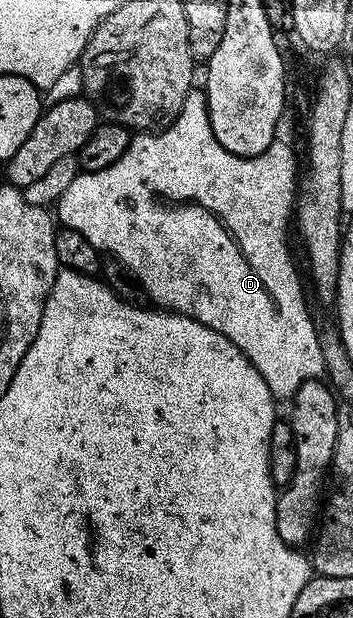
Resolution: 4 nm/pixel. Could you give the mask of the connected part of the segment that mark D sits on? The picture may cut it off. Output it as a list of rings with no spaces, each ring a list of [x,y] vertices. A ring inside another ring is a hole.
[[[191,89],[188,97],[184,101],[184,105],[180,109],[180,113],[174,118],[174,122],[169,124],[161,133],[142,133],[137,137],[131,138],[130,148],[124,153],[124,157],[120,157],[120,161],[116,161],[107,168],[100,169],[99,172],[82,171],[76,177],[76,181],[72,181],[72,185],[68,185],[66,192],[60,196],[56,204],[56,219],[61,226],[71,227],[76,233],[80,233],[80,237],[84,237],[92,244],[100,253],[105,253],[107,256],[113,257],[121,261],[124,265],[128,265],[128,269],[132,269],[132,273],[140,281],[140,285],[145,289],[147,296],[151,300],[155,299],[159,308],[167,311],[175,311],[178,315],[187,315],[196,321],[200,321],[204,325],[208,325],[212,329],[216,329],[216,333],[220,333],[224,337],[228,337],[228,341],[232,341],[232,345],[236,345],[236,349],[240,349],[244,353],[244,357],[248,357],[248,361],[252,361],[254,368],[260,373],[260,377],[264,377],[264,381],[268,385],[268,389],[273,393],[275,400],[289,400],[293,395],[300,390],[309,379],[317,379],[323,374],[322,354],[320,353],[320,341],[318,340],[319,328],[314,327],[314,319],[310,316],[310,311],[306,308],[306,299],[302,296],[302,283],[298,280],[298,271],[294,268],[294,259],[290,256],[290,247],[286,244],[286,226],[291,226],[292,223],[292,208],[296,203],[296,171],[294,175],[294,151],[288,144],[282,141],[275,143],[265,151],[263,155],[257,155],[251,159],[245,159],[239,155],[228,153],[228,149],[224,149],[224,145],[220,145],[216,141],[216,137],[212,133],[212,125],[210,124],[210,114],[208,113],[208,105],[206,104],[205,94],[201,90]]]

